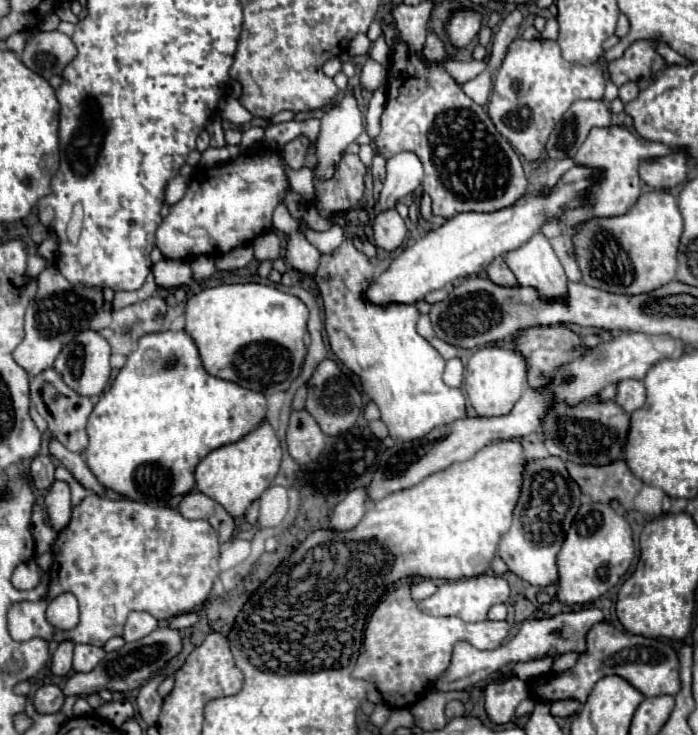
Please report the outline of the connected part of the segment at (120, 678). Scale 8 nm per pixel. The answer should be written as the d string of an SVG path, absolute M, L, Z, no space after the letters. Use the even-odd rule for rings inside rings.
M159 627L155 631L151 631L149 635L145 635L143 639L139 641L133 641L133 643L125 643L121 649L117 651L111 651L105 655L105 659L89 673L73 673L65 687L63 687L63 695L69 697L69 695L91 695L91 693L99 693L103 689L109 689L109 691L131 691L131 689L137 689L141 687L155 671L163 669L183 647L183 641L181 641L181 635L179 631L171 629L171 627Z

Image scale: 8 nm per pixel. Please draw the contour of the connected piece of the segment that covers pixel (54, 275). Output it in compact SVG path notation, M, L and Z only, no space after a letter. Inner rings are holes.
M47 267L39 273L39 289L35 299L29 303L25 313L25 339L13 351L15 361L29 373L37 375L49 367L57 359L61 347L73 339L83 329L89 329L91 319L103 307L103 289L101 287L73 287L57 267Z

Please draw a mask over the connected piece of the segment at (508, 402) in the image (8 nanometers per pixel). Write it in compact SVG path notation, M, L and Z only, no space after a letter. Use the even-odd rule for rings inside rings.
M481 347L477 349L465 371L465 389L469 395L469 401L477 415L505 415L513 409L521 393L525 391L525 375L527 375L527 363L525 357L517 349L509 347Z

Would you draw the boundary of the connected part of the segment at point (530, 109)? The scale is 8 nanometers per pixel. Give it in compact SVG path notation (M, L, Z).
M515 39L503 57L503 65L497 73L497 89L493 87L487 113L513 149L529 163L537 163L545 157L543 147L557 125L557 119L561 119L561 115L579 99L601 99L603 89L605 73L599 61L575 65L561 57L557 41Z

